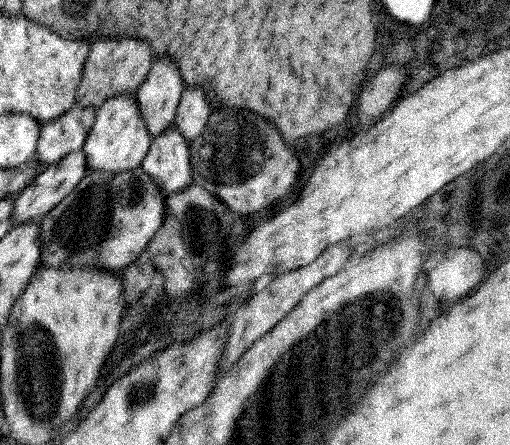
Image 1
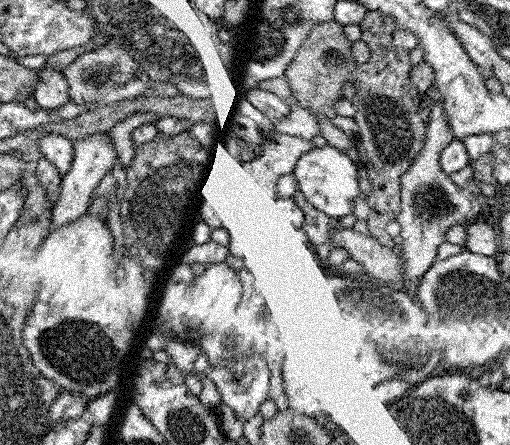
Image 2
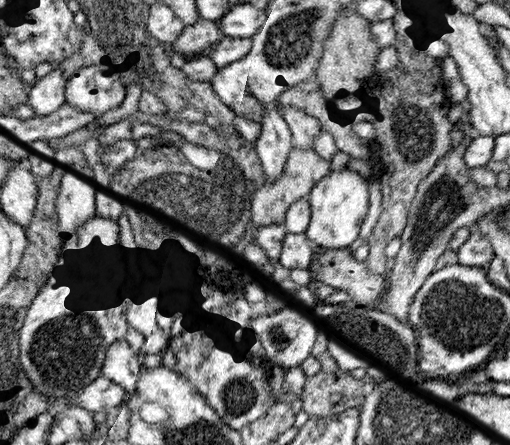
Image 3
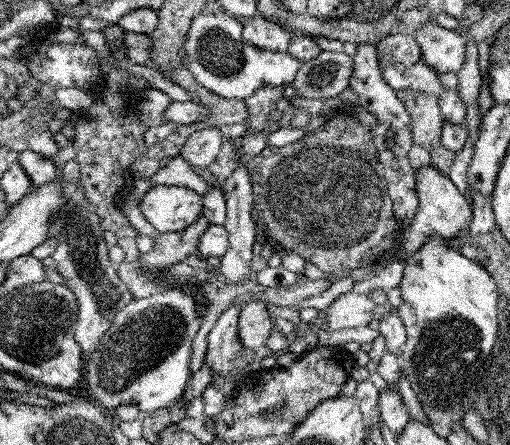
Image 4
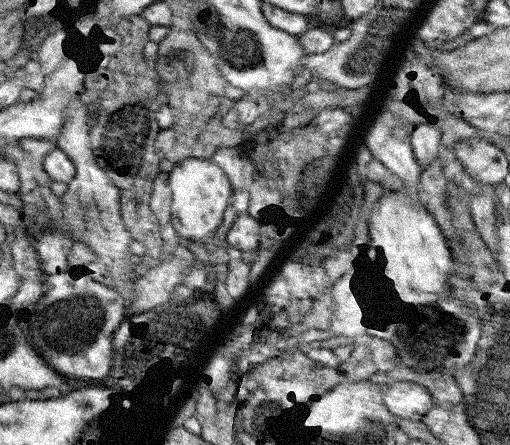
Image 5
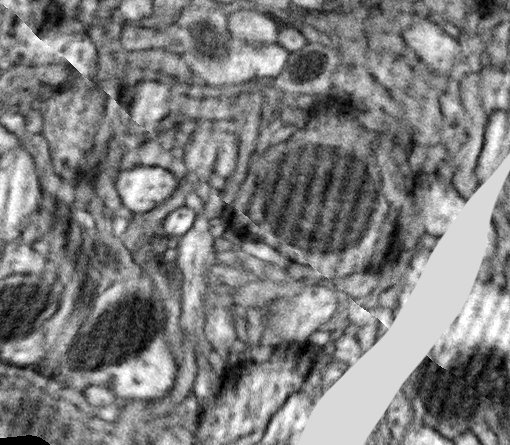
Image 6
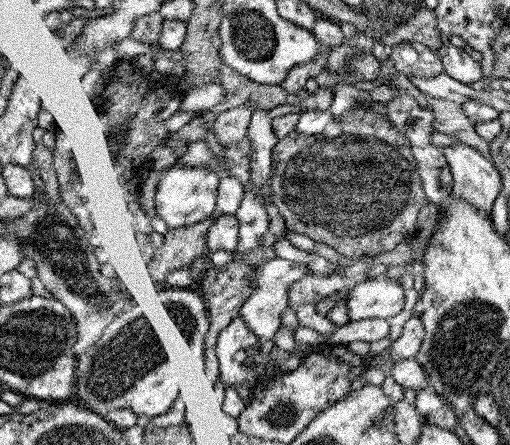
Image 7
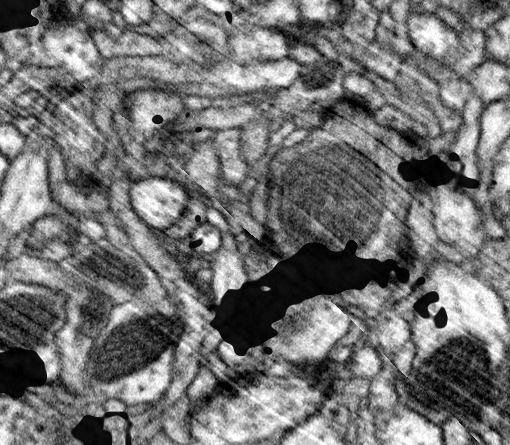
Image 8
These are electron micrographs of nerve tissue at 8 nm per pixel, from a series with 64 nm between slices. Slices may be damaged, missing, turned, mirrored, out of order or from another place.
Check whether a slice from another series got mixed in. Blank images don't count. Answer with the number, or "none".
1

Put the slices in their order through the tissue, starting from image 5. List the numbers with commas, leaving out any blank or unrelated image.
5, 2, 3, 7, 4, 6, 8

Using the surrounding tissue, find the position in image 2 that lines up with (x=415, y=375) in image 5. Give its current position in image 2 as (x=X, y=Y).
(x=97, y=387)

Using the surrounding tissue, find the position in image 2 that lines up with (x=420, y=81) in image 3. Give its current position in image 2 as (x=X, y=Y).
(x=393, y=77)

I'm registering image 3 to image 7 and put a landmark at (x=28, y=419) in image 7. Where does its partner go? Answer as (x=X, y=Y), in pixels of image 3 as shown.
(x=468, y=399)

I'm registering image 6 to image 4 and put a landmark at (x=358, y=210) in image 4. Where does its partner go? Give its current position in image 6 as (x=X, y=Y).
(x=354, y=215)

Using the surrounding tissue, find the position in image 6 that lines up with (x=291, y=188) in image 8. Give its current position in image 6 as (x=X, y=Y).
(x=276, y=187)

